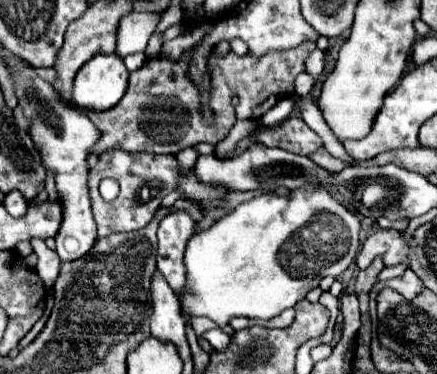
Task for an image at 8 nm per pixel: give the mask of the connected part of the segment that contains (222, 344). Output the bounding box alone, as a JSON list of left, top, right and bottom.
[204,329,230,349]

